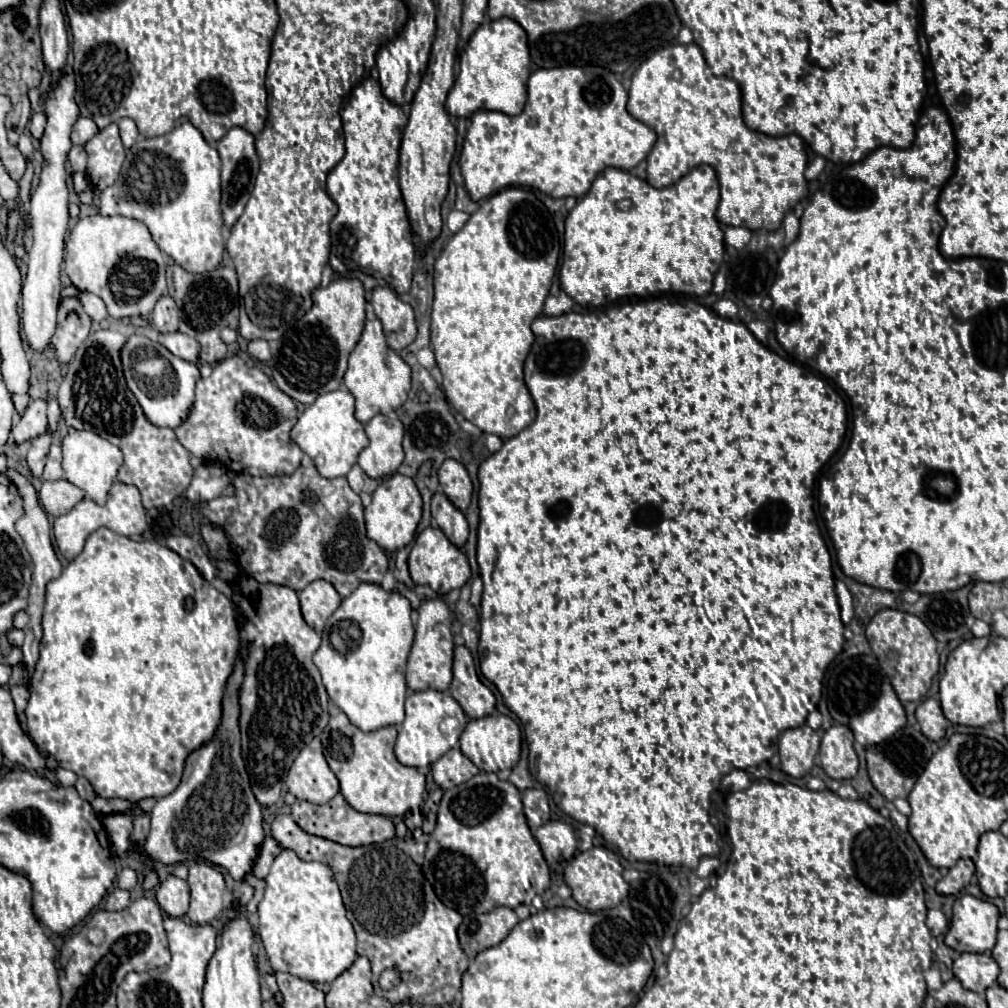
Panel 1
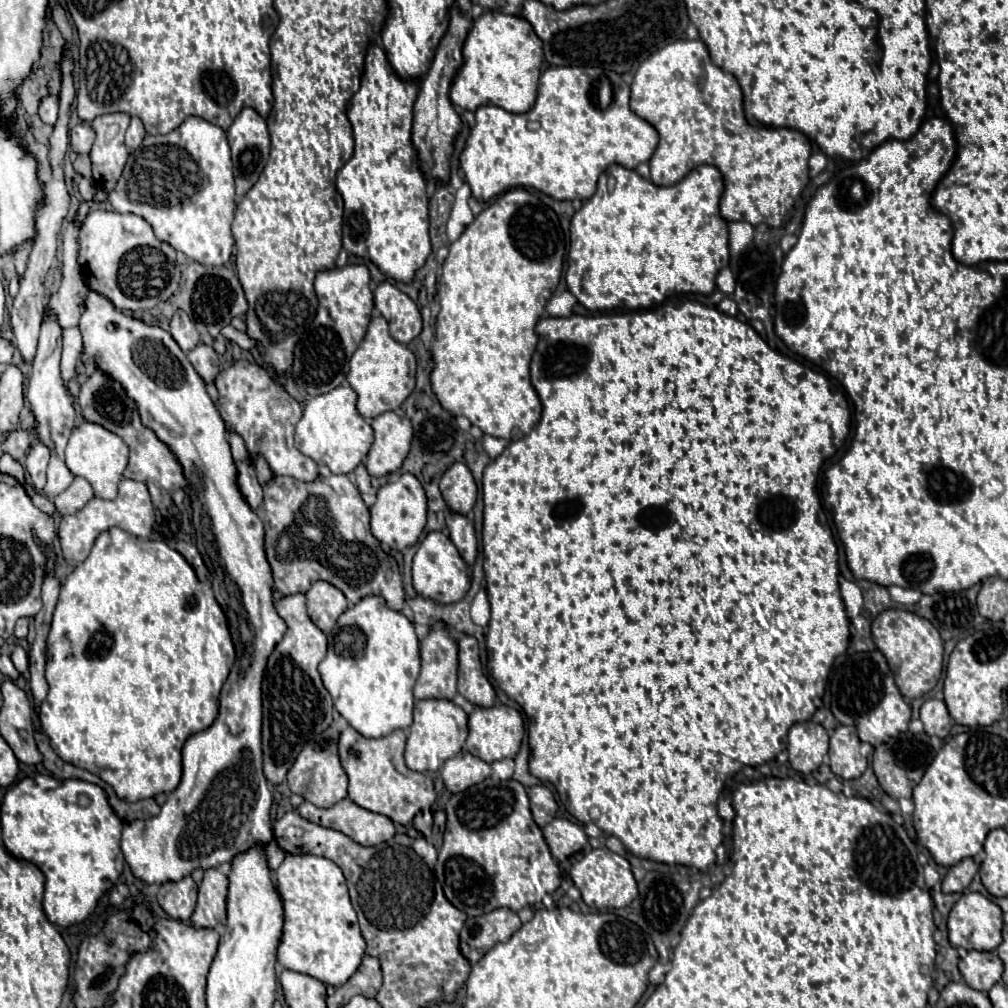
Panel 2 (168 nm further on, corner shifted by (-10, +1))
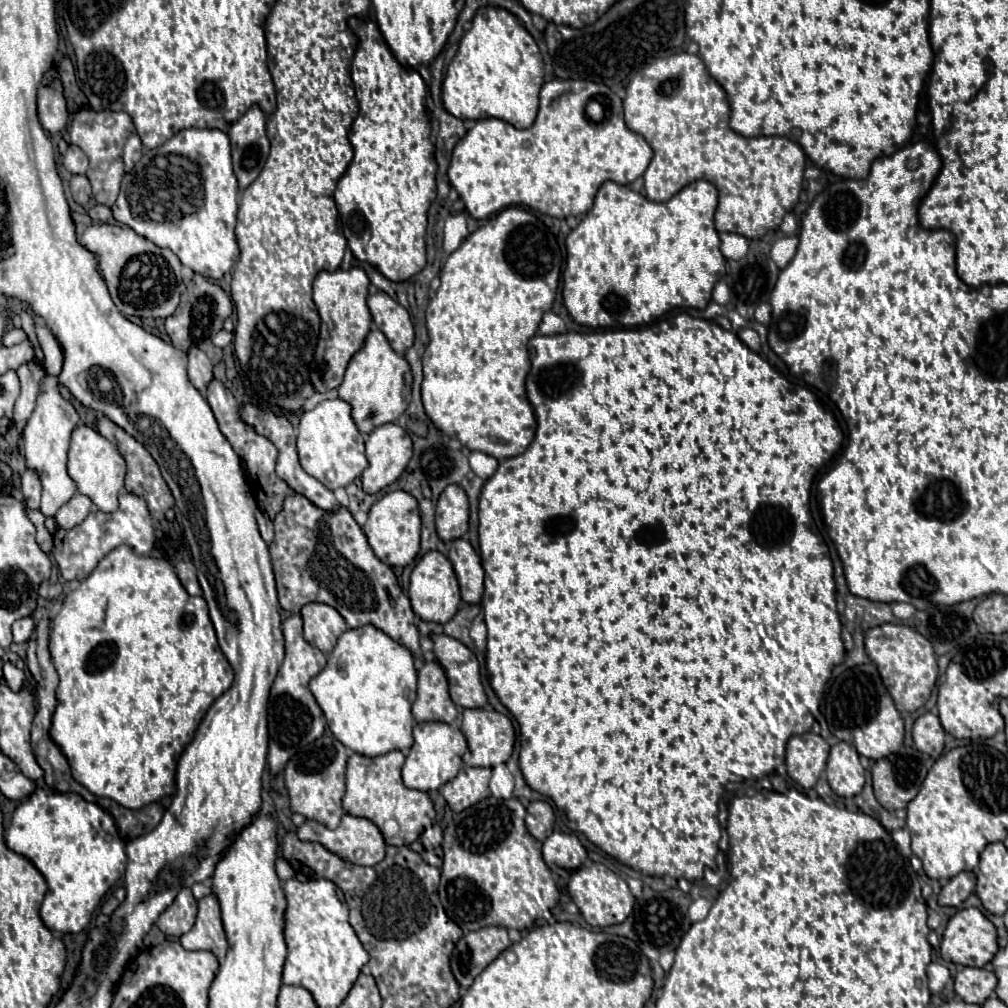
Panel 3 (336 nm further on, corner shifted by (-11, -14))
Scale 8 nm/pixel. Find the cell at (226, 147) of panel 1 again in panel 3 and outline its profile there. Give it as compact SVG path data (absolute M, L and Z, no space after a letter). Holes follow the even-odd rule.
M250 107L236 123L232 123L228 137L232 145L234 175L240 189L244 191L256 181L270 153L266 115L258 107Z

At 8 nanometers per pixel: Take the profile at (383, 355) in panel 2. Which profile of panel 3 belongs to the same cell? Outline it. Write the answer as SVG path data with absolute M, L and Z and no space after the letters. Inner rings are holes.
M378 329L370 331L364 347L352 357L344 381L338 387L340 399L350 403L352 419L362 433L370 433L372 429L384 423L394 423L404 413L404 409L408 407L404 395L404 383L406 383L404 377L408 371L410 371L408 361L392 351L384 333Z

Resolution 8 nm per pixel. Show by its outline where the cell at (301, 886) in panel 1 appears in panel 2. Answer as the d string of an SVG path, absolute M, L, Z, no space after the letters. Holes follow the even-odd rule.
M287 854L283 864L275 872L275 882L285 906L285 928L283 928L283 938L277 950L279 964L285 966L287 970L297 970L317 980L323 980L325 986L337 988L345 984L361 964L361 958L365 954L365 940L357 924L357 914L349 902L349 892L347 892L347 884L345 884L345 876L341 868L335 862L321 856Z

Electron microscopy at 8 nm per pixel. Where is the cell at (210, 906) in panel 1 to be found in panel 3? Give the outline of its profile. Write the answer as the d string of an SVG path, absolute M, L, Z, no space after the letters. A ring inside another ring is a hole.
M206 895L198 901L198 917L194 927L180 937L180 943L188 951L212 951L218 959L222 959L228 951L222 917L220 917L220 903L218 897Z

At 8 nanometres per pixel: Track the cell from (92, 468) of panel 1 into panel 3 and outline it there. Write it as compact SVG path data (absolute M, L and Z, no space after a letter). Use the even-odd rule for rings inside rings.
M78 425L72 433L70 451L68 451L68 475L76 483L78 491L92 499L96 509L104 513L112 513L118 507L118 495L124 489L124 475L126 475L126 461L118 453L116 445L104 439L98 431Z

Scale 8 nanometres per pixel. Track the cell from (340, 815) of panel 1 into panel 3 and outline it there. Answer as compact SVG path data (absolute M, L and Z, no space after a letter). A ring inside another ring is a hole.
M348 813L342 815L342 821L336 829L328 829L326 825L322 825L318 821L306 821L302 827L298 827L298 837L302 841L318 841L326 849L330 849L332 853L344 857L346 861L356 863L356 865L364 865L364 867L380 863L386 855L386 841L384 841L380 829L372 821L362 819L362 817L354 817Z

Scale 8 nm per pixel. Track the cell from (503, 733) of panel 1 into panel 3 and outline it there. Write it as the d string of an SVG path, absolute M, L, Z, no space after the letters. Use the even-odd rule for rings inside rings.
M466 709L462 719L462 733L468 741L464 763L472 767L496 767L506 763L514 749L514 727L506 715L494 713L494 709Z

